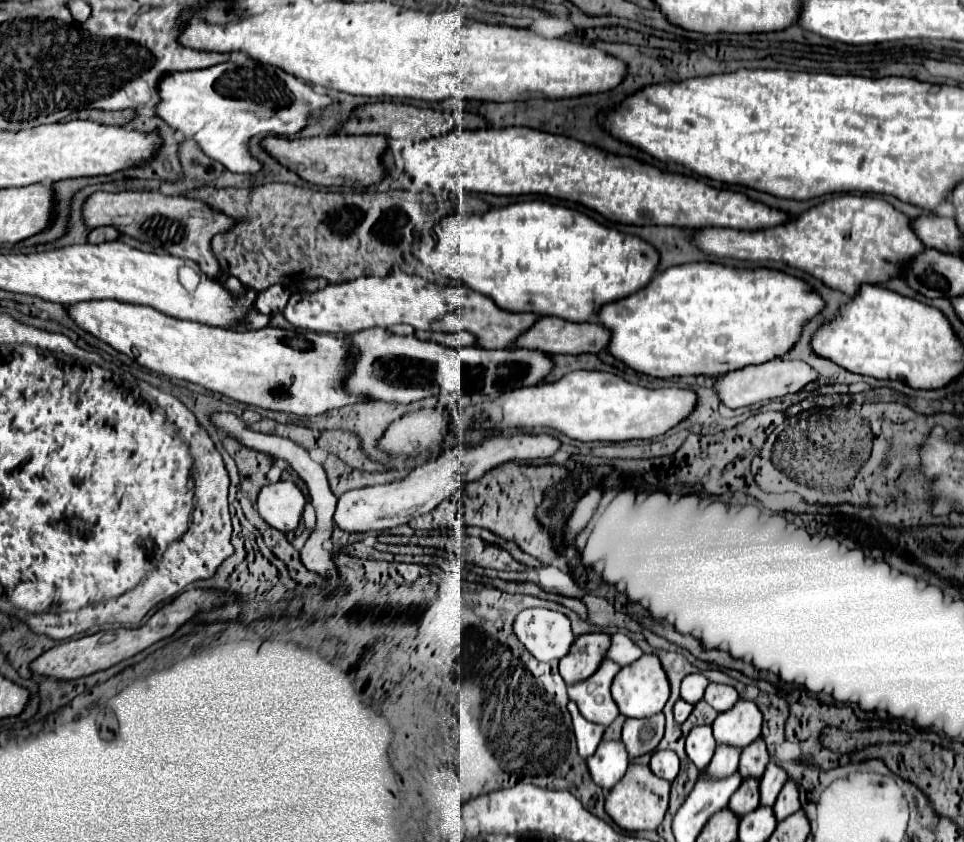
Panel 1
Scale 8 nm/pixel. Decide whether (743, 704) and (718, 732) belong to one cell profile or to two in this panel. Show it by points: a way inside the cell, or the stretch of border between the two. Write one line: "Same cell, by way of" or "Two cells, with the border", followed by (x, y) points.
Same cell, by way of (733, 718)

